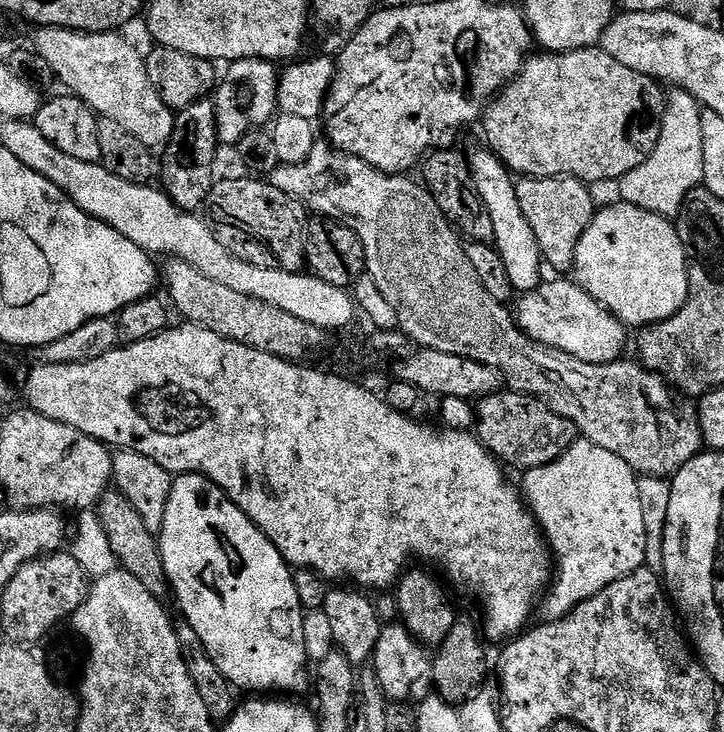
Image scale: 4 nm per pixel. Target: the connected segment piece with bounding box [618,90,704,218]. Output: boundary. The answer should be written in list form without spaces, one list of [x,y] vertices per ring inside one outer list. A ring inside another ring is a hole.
[[[683,90],[667,93],[662,118],[662,134],[654,154],[642,162],[630,174],[618,182],[619,199],[642,210],[650,210],[659,216],[675,218],[694,189],[704,183],[703,170],[703,111],[702,106],[691,94]]]

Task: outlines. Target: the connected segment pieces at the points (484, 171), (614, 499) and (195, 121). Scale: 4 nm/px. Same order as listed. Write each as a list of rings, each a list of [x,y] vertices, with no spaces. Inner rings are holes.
[[[487,147],[476,148],[472,153],[468,152],[466,157],[476,183],[476,192],[487,206],[494,224],[494,246],[500,251],[502,262],[506,262],[506,274],[510,274],[510,282],[514,282],[514,286],[521,293],[531,292],[542,283],[542,257],[538,238],[534,238],[534,230],[530,230],[530,222],[526,222],[526,214],[522,214],[513,173],[509,172],[496,153]]]
[[[580,438],[566,454],[546,466],[527,469],[523,476],[522,495],[540,524],[554,557],[554,583],[542,600],[542,612],[544,608],[548,620],[560,620],[582,606],[582,602],[594,598],[594,594],[606,590],[606,586],[645,567],[646,527],[638,496],[638,473],[626,466],[618,454],[610,454],[610,450],[602,450],[602,446],[594,446],[594,442]]]
[[[215,99],[199,100],[176,112],[176,125],[163,149],[164,160],[162,156],[158,176],[159,179],[164,179],[163,191],[184,212],[196,214],[207,205],[214,183],[212,167],[216,164],[216,148],[218,149]]]

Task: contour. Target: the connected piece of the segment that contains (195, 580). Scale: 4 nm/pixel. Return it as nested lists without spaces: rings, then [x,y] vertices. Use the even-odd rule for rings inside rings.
[[[180,474],[172,481],[170,498],[166,502],[166,518],[162,522],[162,530],[158,533],[158,543],[160,545],[160,557],[164,563],[164,569],[168,575],[171,595],[176,596],[180,603],[180,608],[184,611],[183,619],[194,630],[198,630],[198,638],[202,638],[202,646],[206,646],[208,657],[226,674],[226,678],[237,690],[243,690],[248,694],[292,694],[288,692],[304,692],[310,688],[310,661],[306,654],[306,642],[302,638],[302,622],[306,615],[306,608],[300,605],[300,592],[296,589],[296,580],[293,569],[282,558],[282,554],[262,534],[258,525],[250,519],[245,512],[232,501],[231,498],[224,495],[224,491],[218,487],[213,480],[206,479],[199,474]]]

